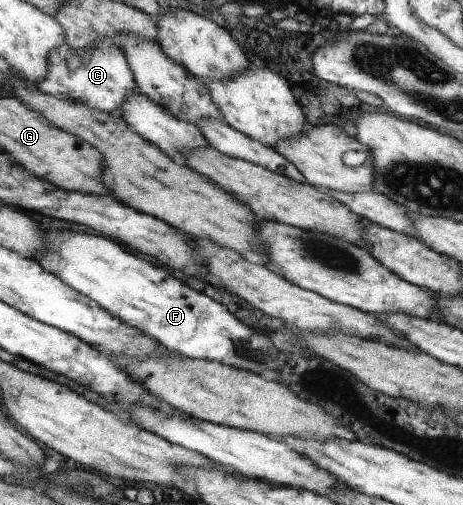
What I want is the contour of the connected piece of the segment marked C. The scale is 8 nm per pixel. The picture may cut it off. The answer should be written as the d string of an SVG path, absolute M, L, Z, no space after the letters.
M103 37L92 48L82 51L71 49L67 43L53 48L48 55L46 76L35 85L44 94L83 102L116 117L120 117L121 105L127 99L127 94L137 92L127 60L113 37Z

